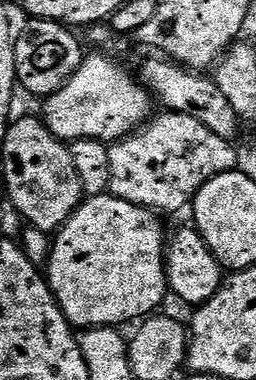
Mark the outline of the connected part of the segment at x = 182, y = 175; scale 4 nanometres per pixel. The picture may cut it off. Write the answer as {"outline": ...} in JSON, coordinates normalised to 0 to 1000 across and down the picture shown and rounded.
{"outline":[[[637,292],[629,303],[426,382],[438,468],[422,505],[484,532],[645,563],[730,545],[781,489],[844,458],[918,450],[934,392],[730,300]]]}

